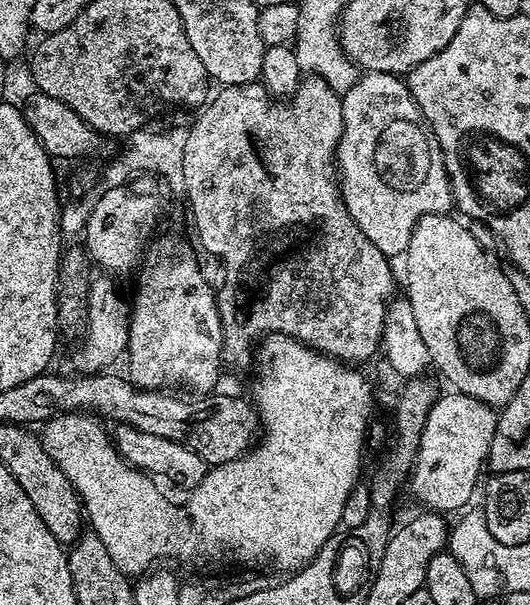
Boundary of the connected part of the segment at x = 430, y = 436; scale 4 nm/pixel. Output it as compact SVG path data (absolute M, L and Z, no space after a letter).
M454 390L448 393L447 395L445 393L440 395L428 412L420 436L417 457L409 478L409 487L411 486L414 494L426 503L424 505L428 509L438 512L457 509L460 511L467 506L465 504L470 500L475 490L479 474L481 470L484 471L489 446L492 445L498 420L496 409L479 399Z

